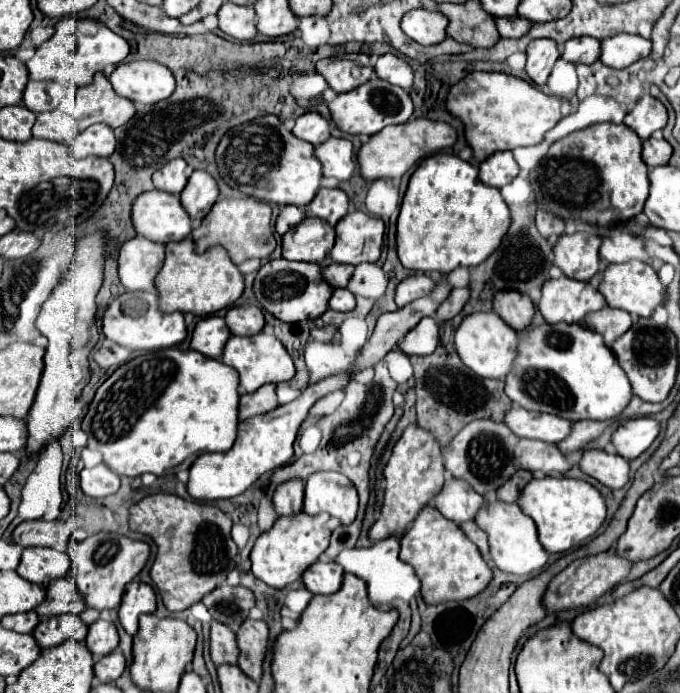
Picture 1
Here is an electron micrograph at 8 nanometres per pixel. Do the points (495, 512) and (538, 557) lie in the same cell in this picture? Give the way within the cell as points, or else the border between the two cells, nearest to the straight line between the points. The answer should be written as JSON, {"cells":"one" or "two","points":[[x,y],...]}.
{"cells":"one","points":[[515,534]]}

